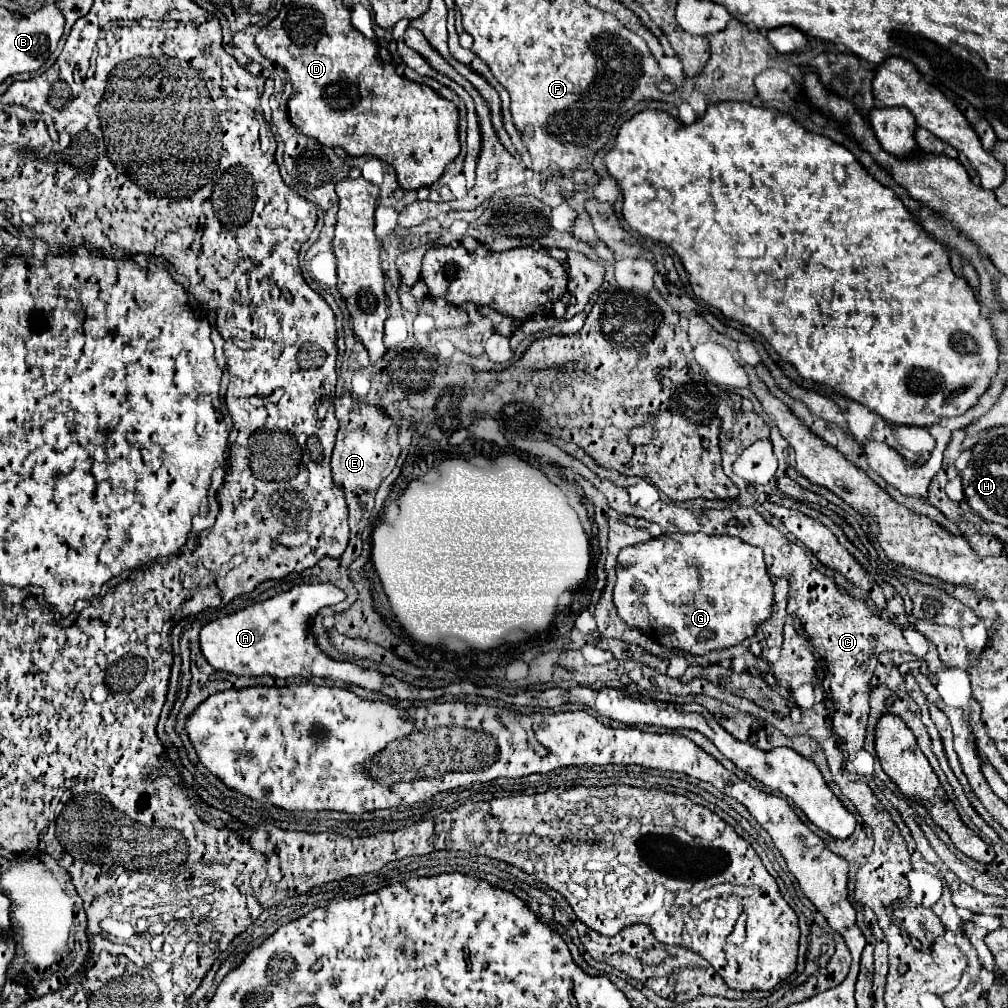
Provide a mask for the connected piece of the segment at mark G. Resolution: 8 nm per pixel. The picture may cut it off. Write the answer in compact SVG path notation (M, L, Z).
M662 534L644 544L622 548L616 564L618 582L614 586L614 604L628 626L642 630L660 644L690 654L728 648L750 638L756 628L772 614L772 580L766 572L764 554L734 536L698 534Z

